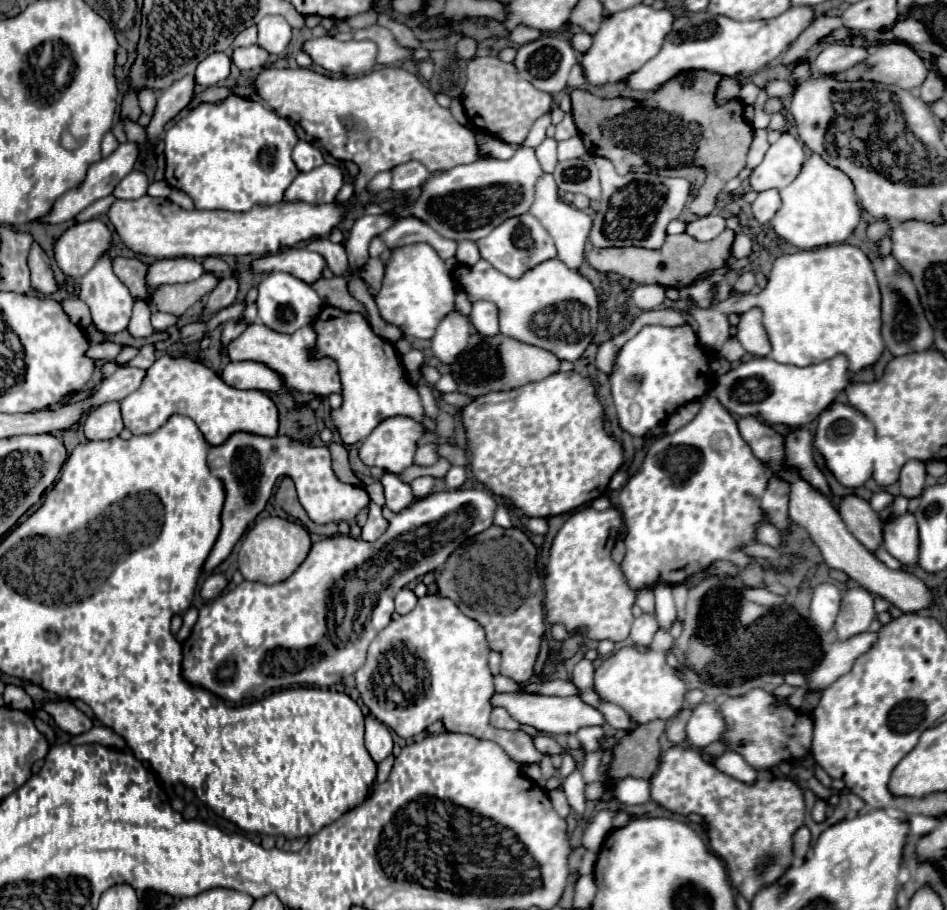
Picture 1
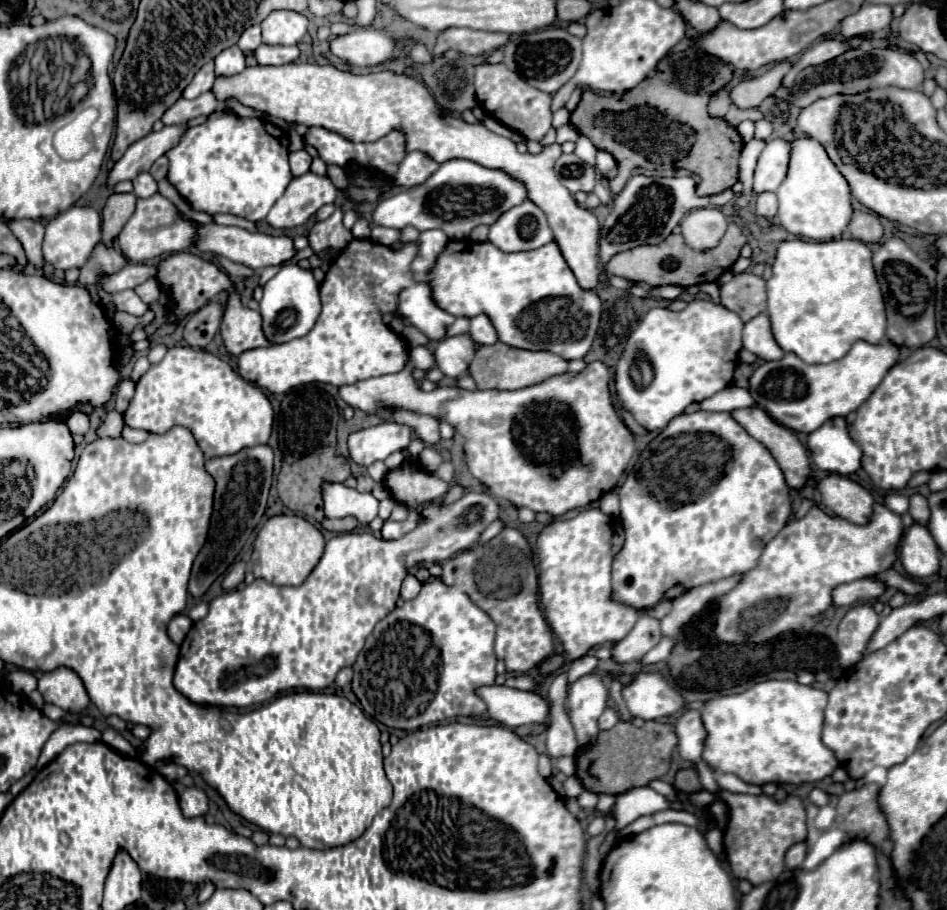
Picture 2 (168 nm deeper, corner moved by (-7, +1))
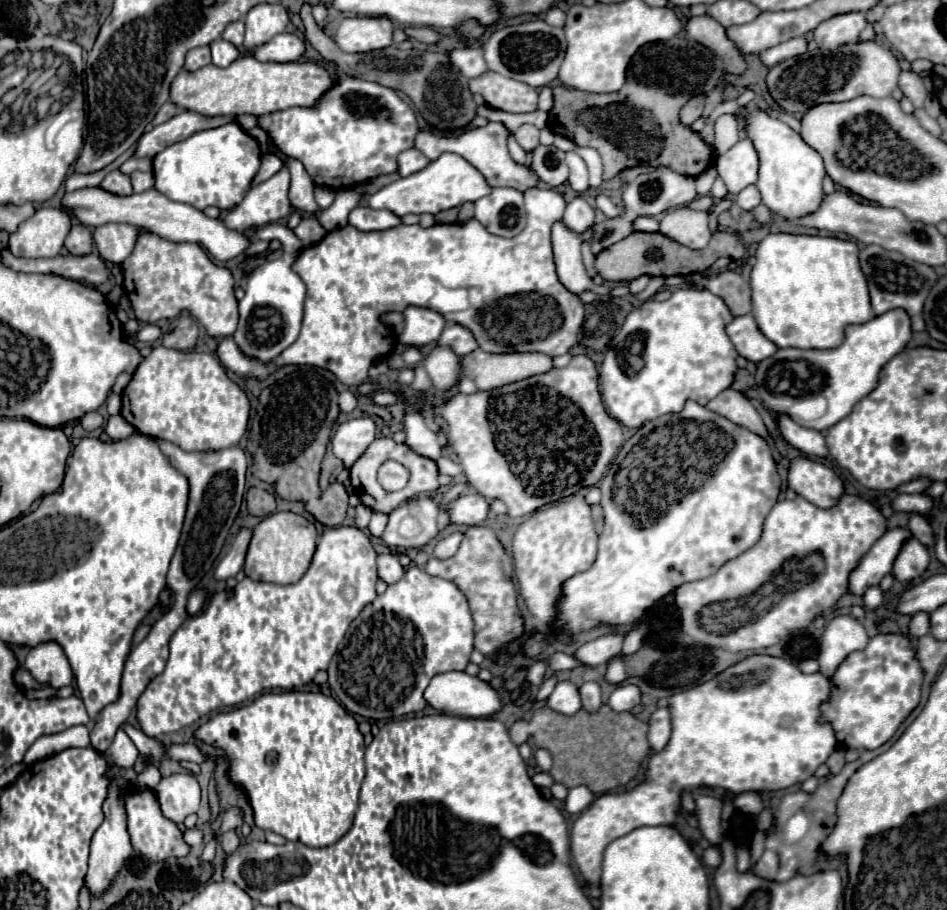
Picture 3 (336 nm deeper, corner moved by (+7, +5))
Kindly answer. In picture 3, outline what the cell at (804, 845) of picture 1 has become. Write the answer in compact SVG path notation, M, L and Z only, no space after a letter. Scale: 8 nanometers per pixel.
M765 850L763 856L757 860L755 864L755 872L759 876L765 876L767 880L773 880L777 876L779 870L779 856L775 850Z

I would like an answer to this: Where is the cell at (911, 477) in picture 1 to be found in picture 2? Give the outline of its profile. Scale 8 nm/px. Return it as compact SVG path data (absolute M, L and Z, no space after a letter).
M911 496L911 502L909 502L909 514L913 516L913 520L917 524L923 524L927 526L929 524L929 506L927 506L927 500L923 496Z

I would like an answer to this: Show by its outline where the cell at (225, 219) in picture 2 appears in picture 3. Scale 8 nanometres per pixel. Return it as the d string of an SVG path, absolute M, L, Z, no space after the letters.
M267 224L257 228L257 231L254 231L254 237L268 242L281 240L283 256L271 262L263 262L249 276L245 296L239 302L239 326L233 340L247 356L253 356L259 360L273 360L273 356L279 356L289 344L297 340L301 330L303 302L305 302L307 288L291 266L295 264L299 252L303 250L303 244L287 226L281 226L281 224Z

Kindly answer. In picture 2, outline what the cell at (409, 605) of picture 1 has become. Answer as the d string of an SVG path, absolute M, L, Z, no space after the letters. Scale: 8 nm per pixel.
M407 574L407 578L403 580L403 586L401 586L401 598L403 600L415 598L419 594L419 588L421 588L421 582L413 574Z

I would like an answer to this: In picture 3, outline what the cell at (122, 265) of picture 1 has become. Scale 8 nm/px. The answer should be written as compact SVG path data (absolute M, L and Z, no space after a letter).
M75 224L75 226L71 228L67 240L65 240L65 248L67 248L69 254L73 254L73 256L87 256L87 254L91 254L91 252L93 252L93 246L95 246L93 234L91 234L91 230L89 230L87 226L83 226L83 224Z

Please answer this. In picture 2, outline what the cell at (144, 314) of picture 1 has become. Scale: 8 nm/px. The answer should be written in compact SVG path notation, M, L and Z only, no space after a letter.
M151 278L151 280L145 280L143 284L135 286L133 290L137 292L137 296L139 296L139 298L141 298L145 304L153 304L153 302L157 302L157 298L159 298L159 292L161 292L161 288L159 288L159 282L157 282L155 278Z

